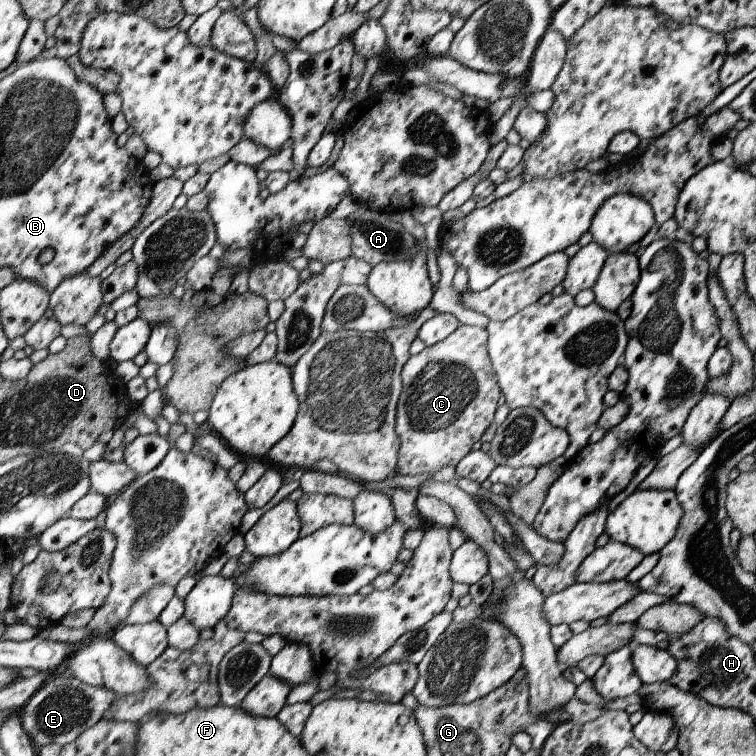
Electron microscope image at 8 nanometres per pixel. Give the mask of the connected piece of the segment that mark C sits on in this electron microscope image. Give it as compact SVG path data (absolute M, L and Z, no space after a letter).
M463 325L444 340L425 347L417 355L410 355L401 370L404 388L397 402L395 431L400 439L398 474L434 474L444 466L455 467L494 420L501 390L490 360L487 329L475 325Z

